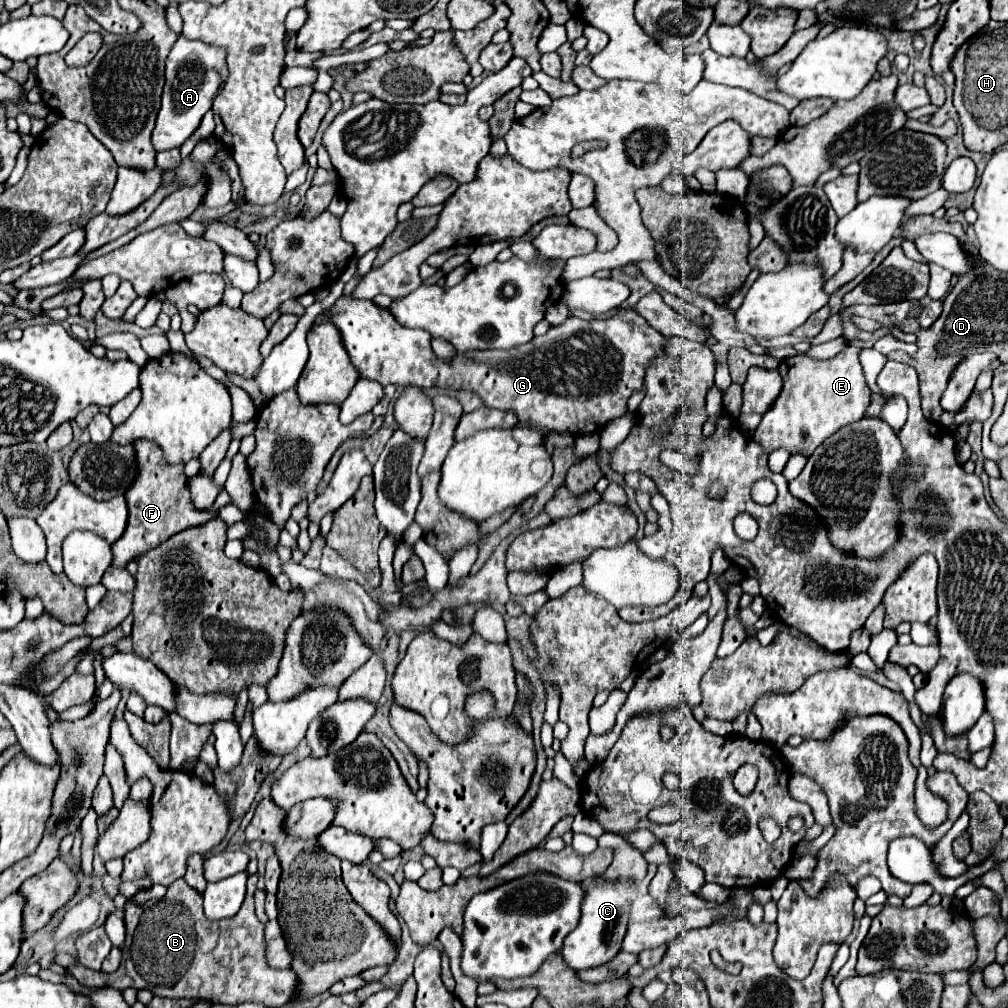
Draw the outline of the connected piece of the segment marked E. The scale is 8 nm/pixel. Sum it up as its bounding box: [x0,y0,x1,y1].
[754,345,870,457]

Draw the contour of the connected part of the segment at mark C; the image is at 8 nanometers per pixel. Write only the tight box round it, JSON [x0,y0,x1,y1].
[562,879,638,971]

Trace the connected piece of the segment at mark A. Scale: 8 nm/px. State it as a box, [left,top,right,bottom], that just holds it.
[152,33,228,151]

